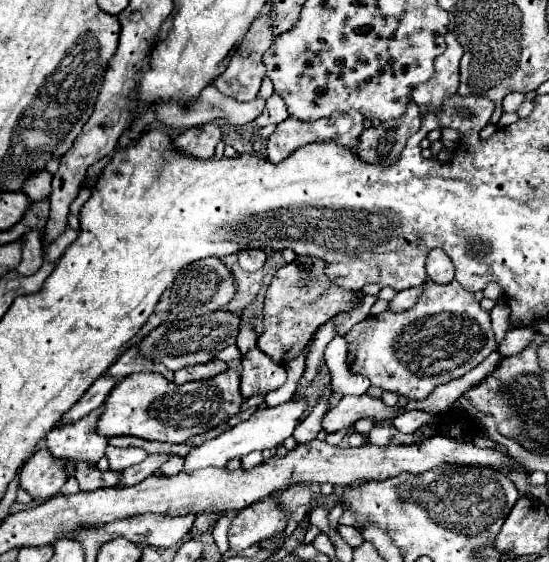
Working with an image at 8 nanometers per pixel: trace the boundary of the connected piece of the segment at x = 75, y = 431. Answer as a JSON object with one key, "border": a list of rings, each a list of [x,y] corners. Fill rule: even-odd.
{"border":[[[101,408],[93,410],[79,422],[55,426],[45,438],[49,452],[55,458],[65,458],[73,464],[85,462],[89,466],[95,466],[107,448],[107,438],[99,436],[95,430],[99,414]]]}

